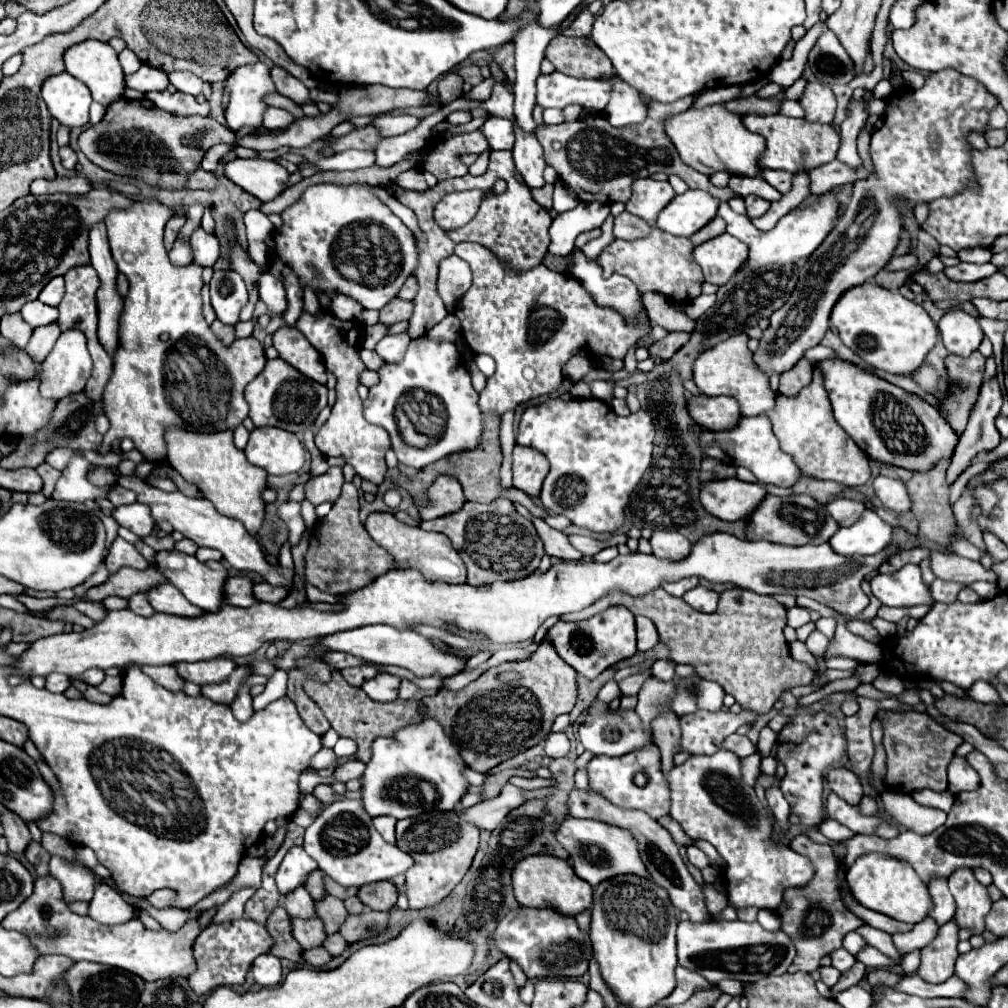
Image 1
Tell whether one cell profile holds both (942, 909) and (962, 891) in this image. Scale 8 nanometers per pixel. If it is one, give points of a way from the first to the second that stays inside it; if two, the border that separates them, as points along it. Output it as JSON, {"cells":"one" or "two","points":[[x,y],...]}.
{"cells":"two","points":[[947,880],[949,890],[951,891],[951,894],[953,895],[953,898],[956,902],[956,912],[954,919]]}

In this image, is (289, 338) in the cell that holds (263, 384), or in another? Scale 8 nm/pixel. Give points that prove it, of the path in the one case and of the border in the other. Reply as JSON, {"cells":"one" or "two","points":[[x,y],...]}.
{"cells":"two","points":[[279,357],[282,361],[296,368],[301,374],[307,376],[307,378],[325,385]]}

